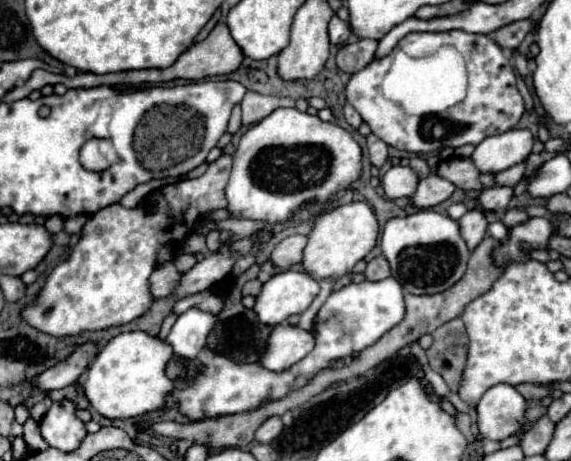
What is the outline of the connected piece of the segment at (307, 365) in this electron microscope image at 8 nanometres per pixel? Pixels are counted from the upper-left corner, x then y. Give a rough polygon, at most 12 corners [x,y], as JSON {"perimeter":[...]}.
{"perimeter":[[393,276],[333,290],[315,348],[273,372],[203,348],[171,394],[191,422],[303,388],[405,316]]}

